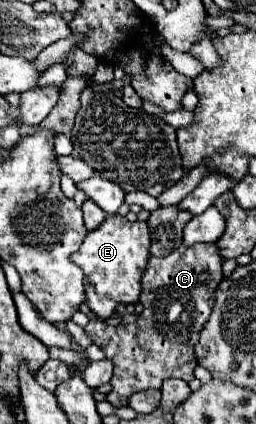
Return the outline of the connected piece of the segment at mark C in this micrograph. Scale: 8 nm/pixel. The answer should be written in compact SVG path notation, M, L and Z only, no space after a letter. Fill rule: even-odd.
M196 244L196 246L180 246L174 254L168 254L166 258L150 258L144 278L142 278L142 294L140 294L140 304L144 306L142 314L138 316L136 322L132 324L120 324L112 326L102 322L100 318L92 318L88 322L88 336L92 338L94 344L104 348L106 358L114 364L114 376L110 380L112 392L106 396L106 400L114 406L128 406L128 398L134 392L148 390L148 388L162 388L162 382L166 378L180 378L190 382L194 378L194 368L196 368L196 354L194 346L198 344L200 332L204 324L210 318L212 306L214 306L214 292L218 284L222 282L222 258L218 254L218 248L214 244Z

